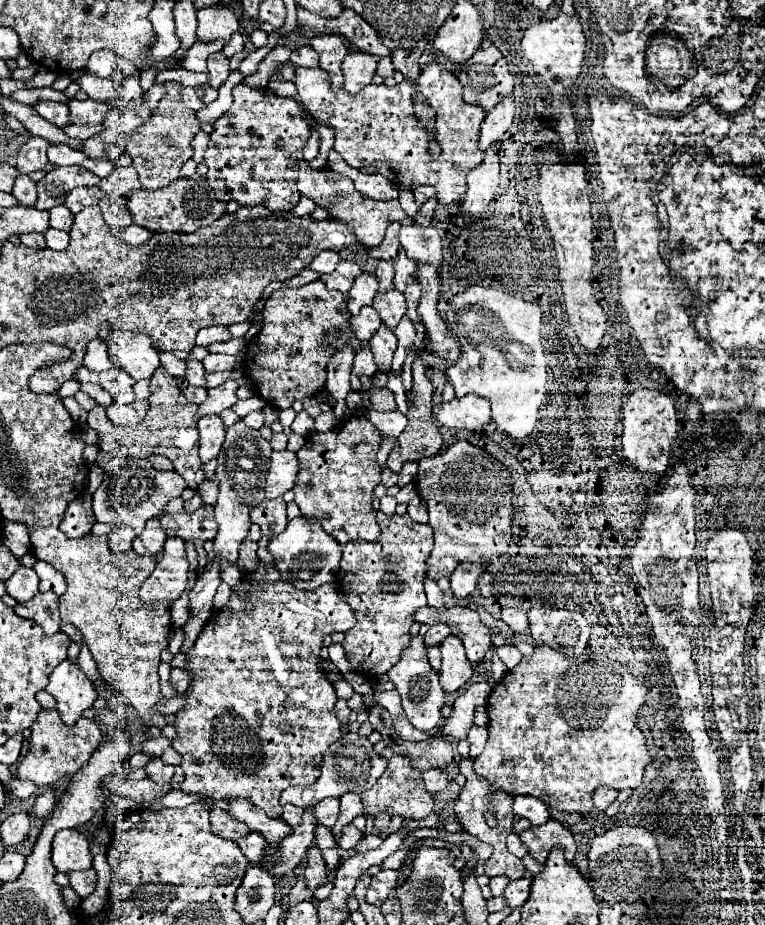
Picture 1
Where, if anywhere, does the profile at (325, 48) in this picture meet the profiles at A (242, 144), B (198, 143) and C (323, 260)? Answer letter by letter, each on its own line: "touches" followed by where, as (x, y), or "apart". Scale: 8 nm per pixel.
A: apart
B: apart
C: apart

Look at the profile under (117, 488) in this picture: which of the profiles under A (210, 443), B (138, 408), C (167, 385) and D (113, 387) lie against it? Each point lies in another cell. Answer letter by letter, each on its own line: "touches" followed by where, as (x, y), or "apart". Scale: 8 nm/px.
A: apart
B: apart
C: touches (182, 477)
D: apart

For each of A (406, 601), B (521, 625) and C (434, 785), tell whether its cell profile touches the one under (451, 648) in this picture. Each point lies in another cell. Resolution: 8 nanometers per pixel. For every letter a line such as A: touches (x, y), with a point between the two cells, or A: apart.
A: apart
B: apart
C: apart

